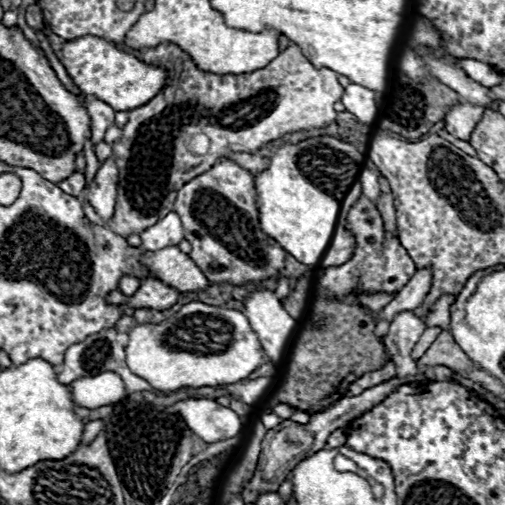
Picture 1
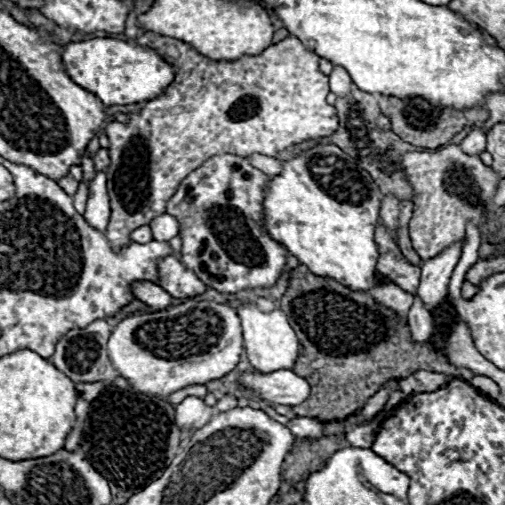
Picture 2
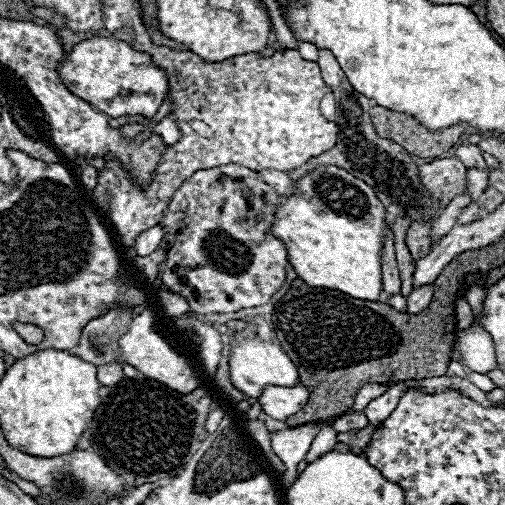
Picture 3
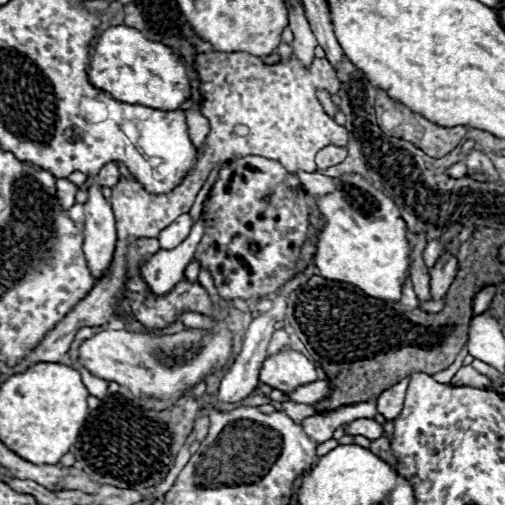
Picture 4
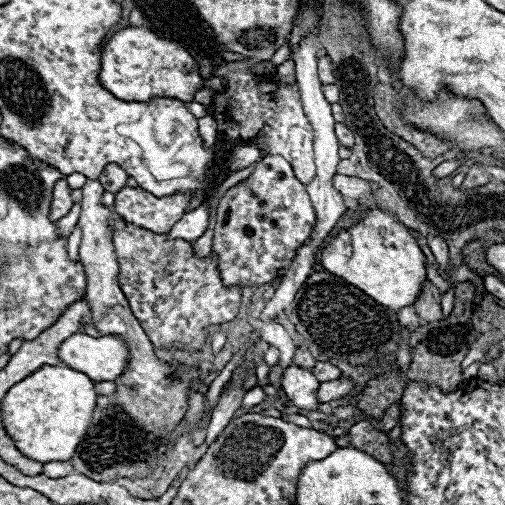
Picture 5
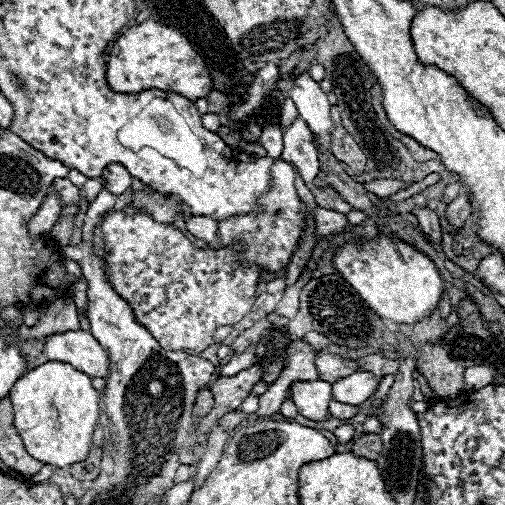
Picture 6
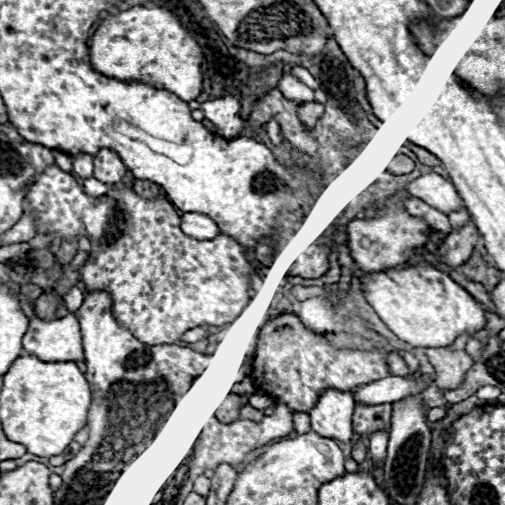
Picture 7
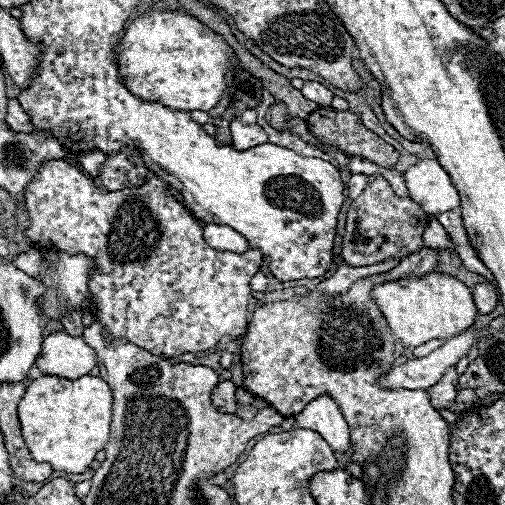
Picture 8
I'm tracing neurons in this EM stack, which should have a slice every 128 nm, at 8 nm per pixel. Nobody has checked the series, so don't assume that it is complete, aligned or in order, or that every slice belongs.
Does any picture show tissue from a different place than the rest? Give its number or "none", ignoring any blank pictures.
none

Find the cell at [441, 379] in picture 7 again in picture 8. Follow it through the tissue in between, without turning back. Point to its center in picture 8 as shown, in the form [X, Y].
[444, 394]

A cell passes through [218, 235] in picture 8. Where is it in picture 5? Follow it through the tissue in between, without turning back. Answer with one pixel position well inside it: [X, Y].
[193, 225]

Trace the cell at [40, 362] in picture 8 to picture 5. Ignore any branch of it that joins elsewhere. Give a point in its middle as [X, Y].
[100, 359]

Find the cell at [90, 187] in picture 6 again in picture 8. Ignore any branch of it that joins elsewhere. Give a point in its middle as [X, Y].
[92, 162]

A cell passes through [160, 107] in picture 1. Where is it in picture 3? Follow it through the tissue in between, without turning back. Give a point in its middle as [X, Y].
[266, 112]

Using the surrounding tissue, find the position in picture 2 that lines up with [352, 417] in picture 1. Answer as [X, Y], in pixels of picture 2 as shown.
[369, 424]

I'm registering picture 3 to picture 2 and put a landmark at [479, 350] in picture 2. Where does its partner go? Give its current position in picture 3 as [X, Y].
[468, 357]

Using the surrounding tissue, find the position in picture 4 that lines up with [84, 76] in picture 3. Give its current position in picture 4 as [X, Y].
[98, 68]

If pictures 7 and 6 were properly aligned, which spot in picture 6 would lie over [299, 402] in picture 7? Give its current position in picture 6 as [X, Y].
[289, 395]

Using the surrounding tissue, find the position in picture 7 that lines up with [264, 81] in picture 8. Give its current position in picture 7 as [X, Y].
[250, 71]

